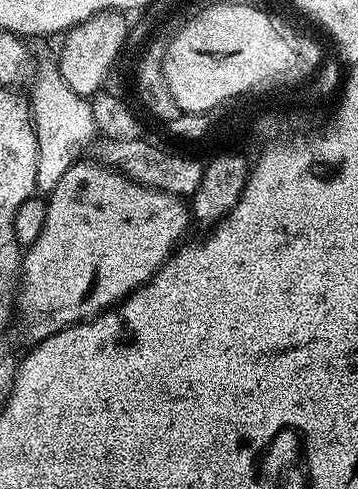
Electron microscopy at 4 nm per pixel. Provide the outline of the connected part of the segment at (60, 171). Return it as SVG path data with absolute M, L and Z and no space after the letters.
M56 67L39 68L29 82L28 100L30 114L34 120L36 131L36 183L43 194L50 194L64 179L64 171L72 167L79 158L78 152L98 133L96 121L93 119L89 100L82 97L68 83L64 83L64 75Z

